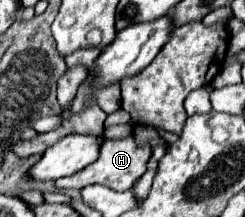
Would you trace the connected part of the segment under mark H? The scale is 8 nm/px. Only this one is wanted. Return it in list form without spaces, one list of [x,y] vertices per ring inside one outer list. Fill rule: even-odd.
[[[126,137],[126,139],[106,139],[100,147],[100,155],[94,163],[90,163],[88,167],[84,167],[80,173],[74,173],[72,177],[62,177],[56,181],[58,189],[84,189],[86,185],[104,185],[110,187],[114,191],[124,191],[130,189],[146,171],[146,163],[152,155],[152,147],[150,145],[136,145],[134,137]]]

